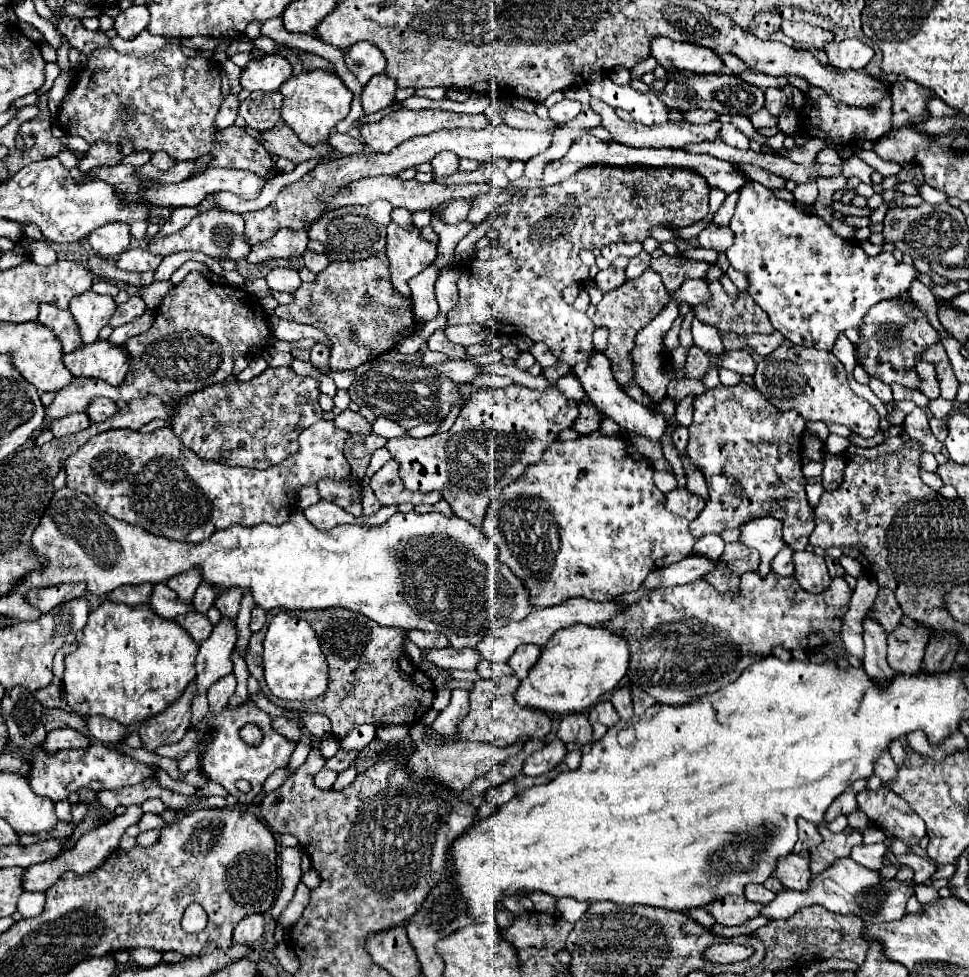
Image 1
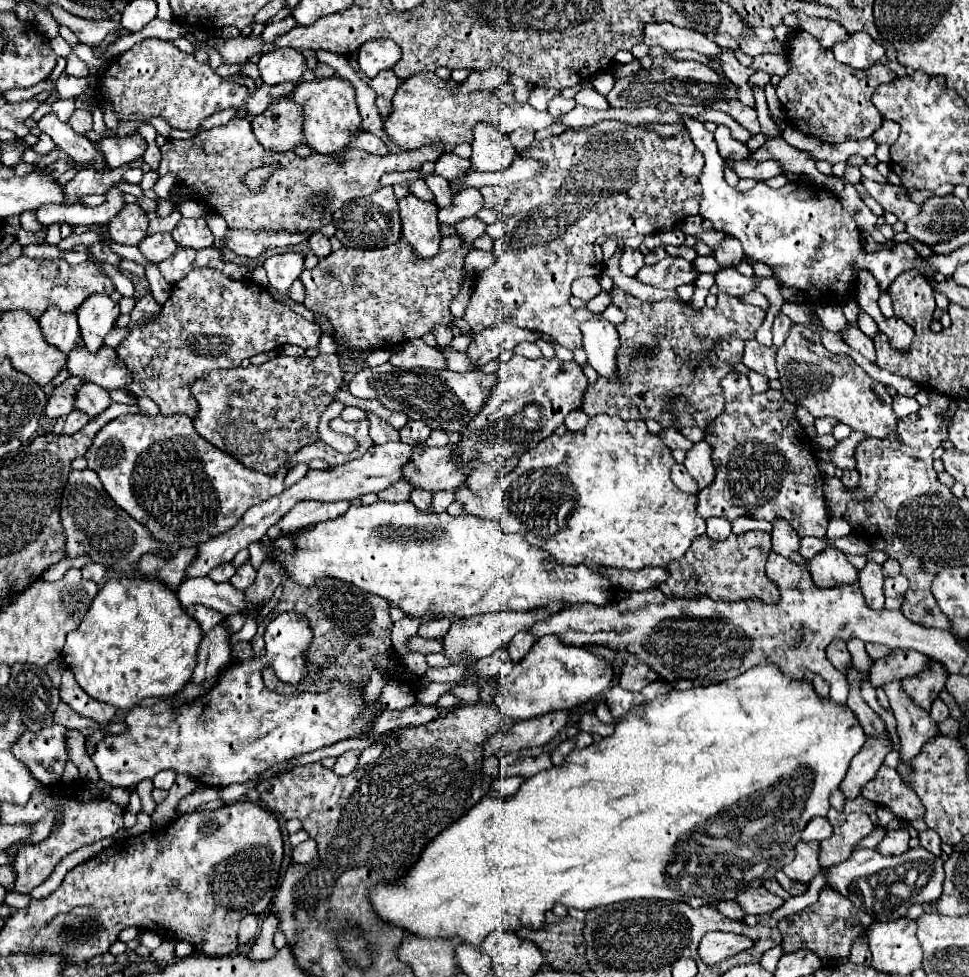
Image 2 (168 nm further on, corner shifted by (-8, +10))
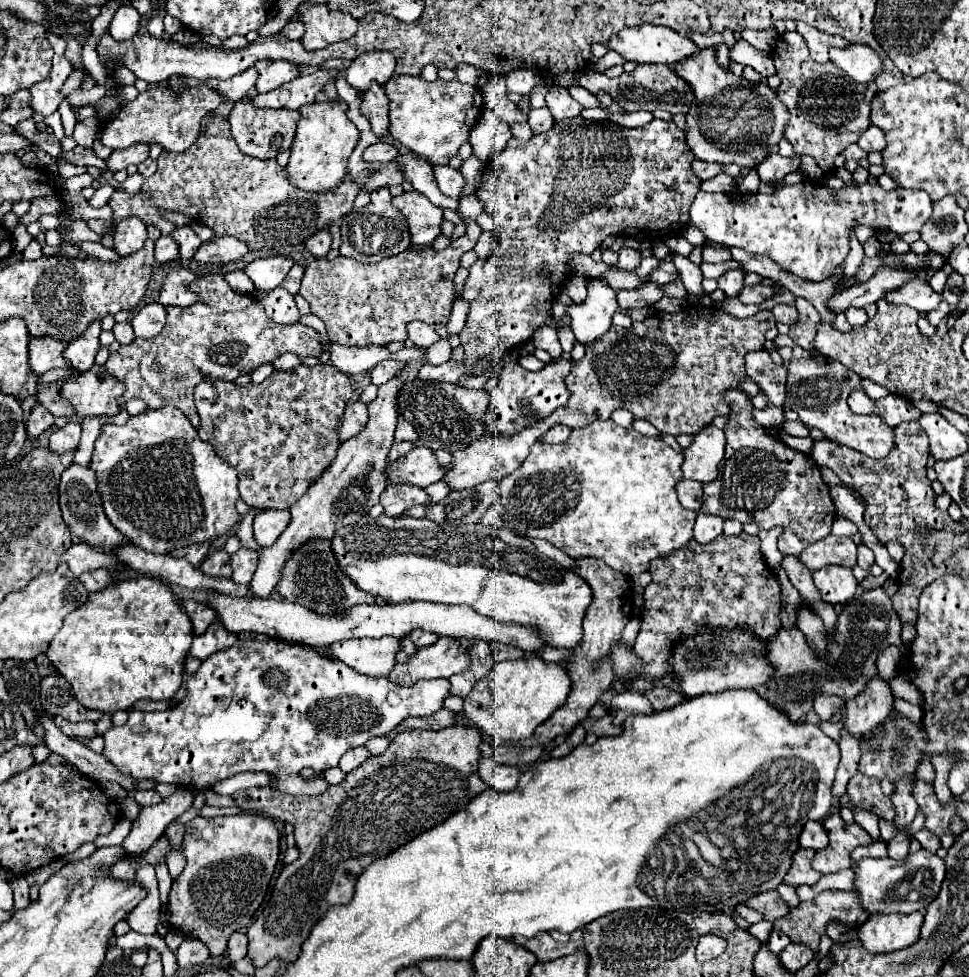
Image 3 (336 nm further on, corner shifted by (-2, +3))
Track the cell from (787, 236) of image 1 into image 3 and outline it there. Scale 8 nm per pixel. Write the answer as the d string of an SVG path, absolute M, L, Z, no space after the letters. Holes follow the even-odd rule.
M798 182L792 186L784 186L774 196L766 194L708 194L698 192L694 198L690 220L696 228L704 232L708 240L720 242L724 246L736 246L752 254L768 256L778 262L784 270L806 278L806 280L824 280L832 274L832 270L844 262L850 252L850 234L856 226L870 226L874 230L892 230L896 234L906 234L912 230L920 230L922 224L932 216L930 196L922 190L884 190L882 186L872 184L844 184L836 194L832 194L826 186L816 182Z

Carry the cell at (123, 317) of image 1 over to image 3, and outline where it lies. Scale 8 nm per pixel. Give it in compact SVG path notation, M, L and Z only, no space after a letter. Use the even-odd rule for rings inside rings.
M146 304L132 320L136 338L152 338L166 324L166 308L162 304Z

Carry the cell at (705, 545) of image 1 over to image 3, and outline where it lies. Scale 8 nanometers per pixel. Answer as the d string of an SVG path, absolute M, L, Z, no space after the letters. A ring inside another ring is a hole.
M698 512L696 522L694 522L694 540L698 544L708 544L710 540L714 540L716 536L722 534L722 524L724 520L720 516L710 516L704 512Z

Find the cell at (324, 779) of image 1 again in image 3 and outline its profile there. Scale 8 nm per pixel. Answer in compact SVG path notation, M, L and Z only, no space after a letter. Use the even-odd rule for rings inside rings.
M358 746L358 748L350 748L344 756L342 756L342 760L340 760L340 768L344 770L344 772L352 772L354 768L358 768L366 758L370 758L370 752L368 752L368 748L366 746Z

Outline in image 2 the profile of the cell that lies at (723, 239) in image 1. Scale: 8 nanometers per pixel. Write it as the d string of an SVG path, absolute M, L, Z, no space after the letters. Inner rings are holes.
M724 235L724 239L720 241L720 245L718 245L716 251L714 251L714 257L716 257L716 261L718 261L722 267L730 267L730 265L742 261L744 251L742 251L740 241L738 241L736 237Z

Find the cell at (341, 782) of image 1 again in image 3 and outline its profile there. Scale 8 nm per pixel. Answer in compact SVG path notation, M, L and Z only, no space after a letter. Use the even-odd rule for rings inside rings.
M382 736L382 738L374 738L374 740L368 740L366 748L372 752L372 756L378 756L382 754L386 748L390 746L390 738L388 736Z

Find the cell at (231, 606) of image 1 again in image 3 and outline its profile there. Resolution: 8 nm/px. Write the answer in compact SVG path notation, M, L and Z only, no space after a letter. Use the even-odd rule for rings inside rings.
M240 548L238 552L230 554L230 564L232 564L232 580L236 584L250 584L256 566L258 566L258 550L248 550Z

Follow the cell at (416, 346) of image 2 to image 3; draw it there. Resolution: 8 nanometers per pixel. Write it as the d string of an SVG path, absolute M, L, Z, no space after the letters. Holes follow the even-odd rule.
M384 360L384 362L376 364L374 370L370 372L370 382L372 382L374 386L382 386L382 384L386 384L390 378L394 378L394 376L400 372L402 366L404 366L404 362Z

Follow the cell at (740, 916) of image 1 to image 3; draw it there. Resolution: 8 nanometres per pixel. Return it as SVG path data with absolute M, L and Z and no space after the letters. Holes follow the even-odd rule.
M770 890L770 892L764 892L764 894L758 894L758 896L752 896L746 906L758 910L764 914L764 920L768 922L774 922L782 916L786 916L786 912L790 912L790 906L780 898L780 894L776 890Z

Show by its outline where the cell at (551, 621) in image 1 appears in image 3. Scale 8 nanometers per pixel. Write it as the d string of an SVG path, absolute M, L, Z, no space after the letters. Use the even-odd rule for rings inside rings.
M440 636L436 644L418 648L408 662L394 664L394 668L388 672L388 680L398 686L410 686L418 680L450 678L470 664L470 656L466 656L458 646L458 640Z

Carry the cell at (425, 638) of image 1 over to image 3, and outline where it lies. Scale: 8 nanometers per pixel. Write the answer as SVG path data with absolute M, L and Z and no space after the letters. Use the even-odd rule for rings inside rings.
M414 630L414 632L410 632L410 636L408 636L418 648L422 648L422 646L430 646L430 644L434 644L440 636L438 634L434 634L434 632L424 632L424 630Z

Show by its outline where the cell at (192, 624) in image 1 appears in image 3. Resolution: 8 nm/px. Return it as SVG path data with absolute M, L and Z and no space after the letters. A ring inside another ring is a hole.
M190 598L184 600L184 610L192 620L196 636L206 632L206 628L216 620L216 612L206 602L200 602L200 600L190 600Z

